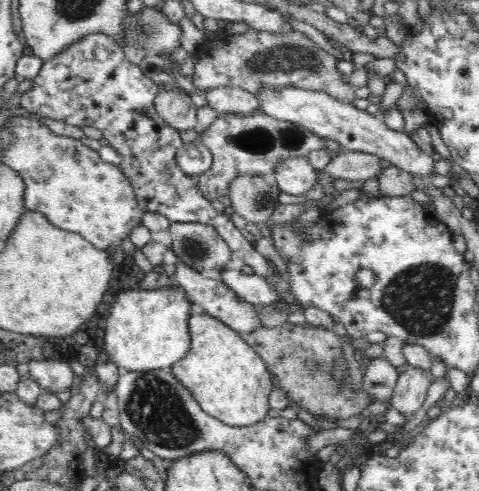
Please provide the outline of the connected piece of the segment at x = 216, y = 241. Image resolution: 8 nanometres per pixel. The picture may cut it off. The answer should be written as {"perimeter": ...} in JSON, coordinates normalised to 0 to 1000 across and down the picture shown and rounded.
{"perimeter":[[[415,452],[355,456],[357,509],[403,550],[466,550],[482,530],[482,507],[453,468]]]}

